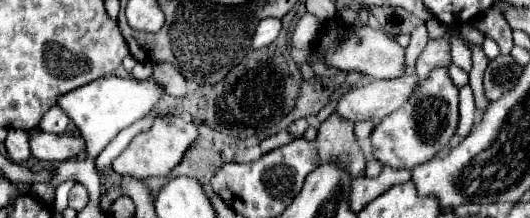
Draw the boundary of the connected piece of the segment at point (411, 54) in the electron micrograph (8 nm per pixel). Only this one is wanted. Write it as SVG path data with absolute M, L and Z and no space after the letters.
M417 26L411 32L411 44L405 50L405 66L407 66L405 74L413 74L415 72L415 62L417 62L417 58L423 52L423 48L425 48L427 42L429 42L429 36L427 36L425 26Z

